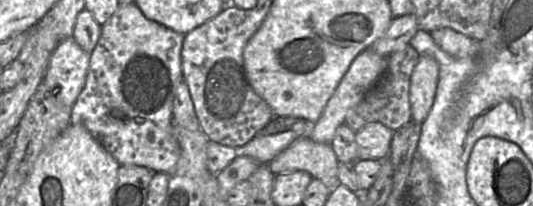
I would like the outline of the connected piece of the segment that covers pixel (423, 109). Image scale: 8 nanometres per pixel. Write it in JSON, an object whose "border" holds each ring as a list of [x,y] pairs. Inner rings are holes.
{"border":[[[420,55],[410,78],[411,117],[423,123],[433,105],[439,78],[439,64],[431,56]]]}

